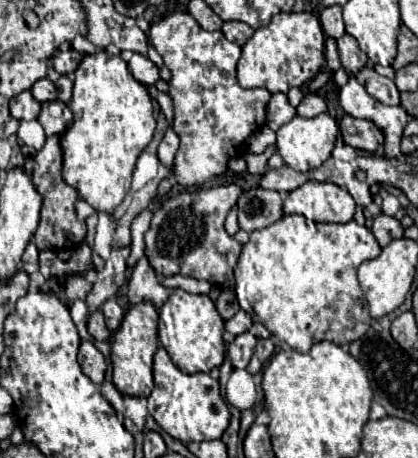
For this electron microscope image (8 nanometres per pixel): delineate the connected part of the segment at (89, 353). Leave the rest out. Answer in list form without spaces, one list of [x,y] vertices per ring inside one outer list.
[[[84,341],[80,345],[78,363],[80,363],[84,375],[88,375],[94,385],[102,385],[104,373],[106,373],[106,359],[104,359],[104,355],[92,343]]]

